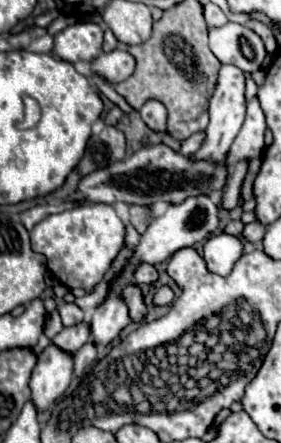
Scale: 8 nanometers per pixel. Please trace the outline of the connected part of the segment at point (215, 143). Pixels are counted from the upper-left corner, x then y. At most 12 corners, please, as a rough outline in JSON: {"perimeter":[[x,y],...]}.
{"perimeter":[[222,64],[192,160],[224,162],[246,116],[244,72]]}

